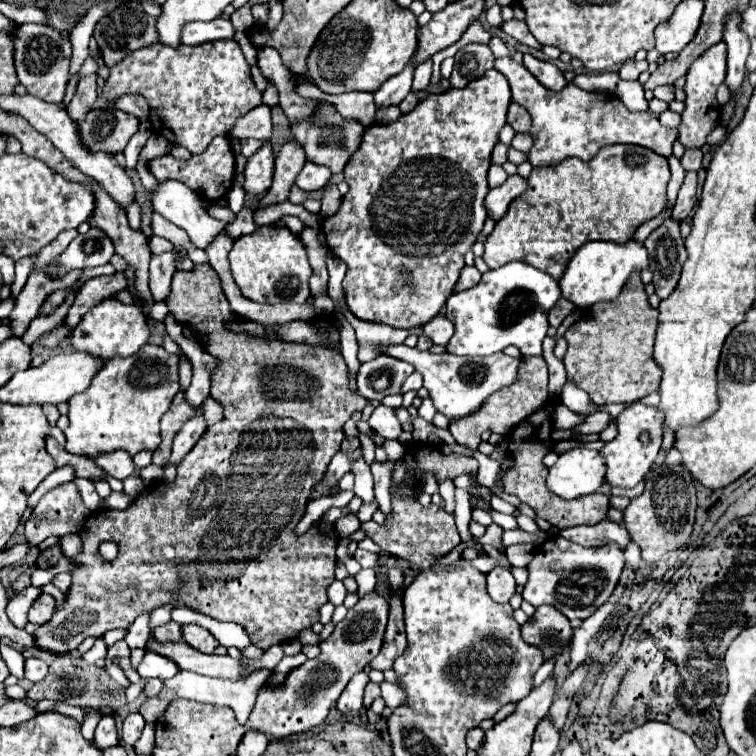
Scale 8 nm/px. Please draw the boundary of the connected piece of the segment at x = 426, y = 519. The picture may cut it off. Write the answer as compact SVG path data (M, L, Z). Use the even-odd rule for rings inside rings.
M401 494L395 498L395 508L393 508L391 516L385 520L385 526L379 526L377 522L369 520L369 522L361 524L361 530L383 552L389 552L411 564L427 566L427 568L433 566L439 556L445 556L447 552L451 552L455 546L461 544L461 536L457 532L457 526L455 526L455 520L451 514L447 514L443 508L433 506L433 504L423 508L419 502L407 500Z

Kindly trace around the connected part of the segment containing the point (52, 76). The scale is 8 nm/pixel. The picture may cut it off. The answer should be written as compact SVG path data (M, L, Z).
M21 24L15 32L15 68L19 82L29 94L49 102L61 104L67 88L67 72L71 58L71 42L63 40L57 30L43 24Z

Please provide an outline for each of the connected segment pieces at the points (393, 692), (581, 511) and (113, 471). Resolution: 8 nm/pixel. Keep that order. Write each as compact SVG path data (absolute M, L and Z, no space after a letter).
M389 682L381 684L381 696L383 696L387 708L391 708L391 710L395 710L407 702L407 692L401 686L389 684Z
M547 402L541 406L533 416L521 420L513 432L509 432L509 456L513 458L513 466L501 472L501 482L503 490L507 494L515 494L521 502L529 504L535 514L547 522L551 522L555 528L571 528L571 526L581 526L581 524L597 524L607 518L609 510L609 498L601 492L581 496L577 500L561 500L553 496L545 484L547 478L547 466L543 464L543 456L549 454L549 448L553 450L553 440L551 440L551 428L553 428L553 414L555 414L553 402Z
M111 452L111 454L103 454L99 458L95 458L95 464L99 468L105 468L105 472L113 478L119 478L119 480L125 480L127 476L135 474L135 464L133 464L133 458L127 454L127 452Z

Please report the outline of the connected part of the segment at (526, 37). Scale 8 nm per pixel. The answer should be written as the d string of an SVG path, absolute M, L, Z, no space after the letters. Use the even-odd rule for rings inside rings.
M509 20L509 22L503 22L501 24L501 28L511 36L511 38L515 38L517 42L521 42L521 44L525 44L525 46L531 46L531 48L537 48L537 50L541 50L541 44L535 40L535 36L529 32L529 28L527 28L527 24L525 24L525 20Z

